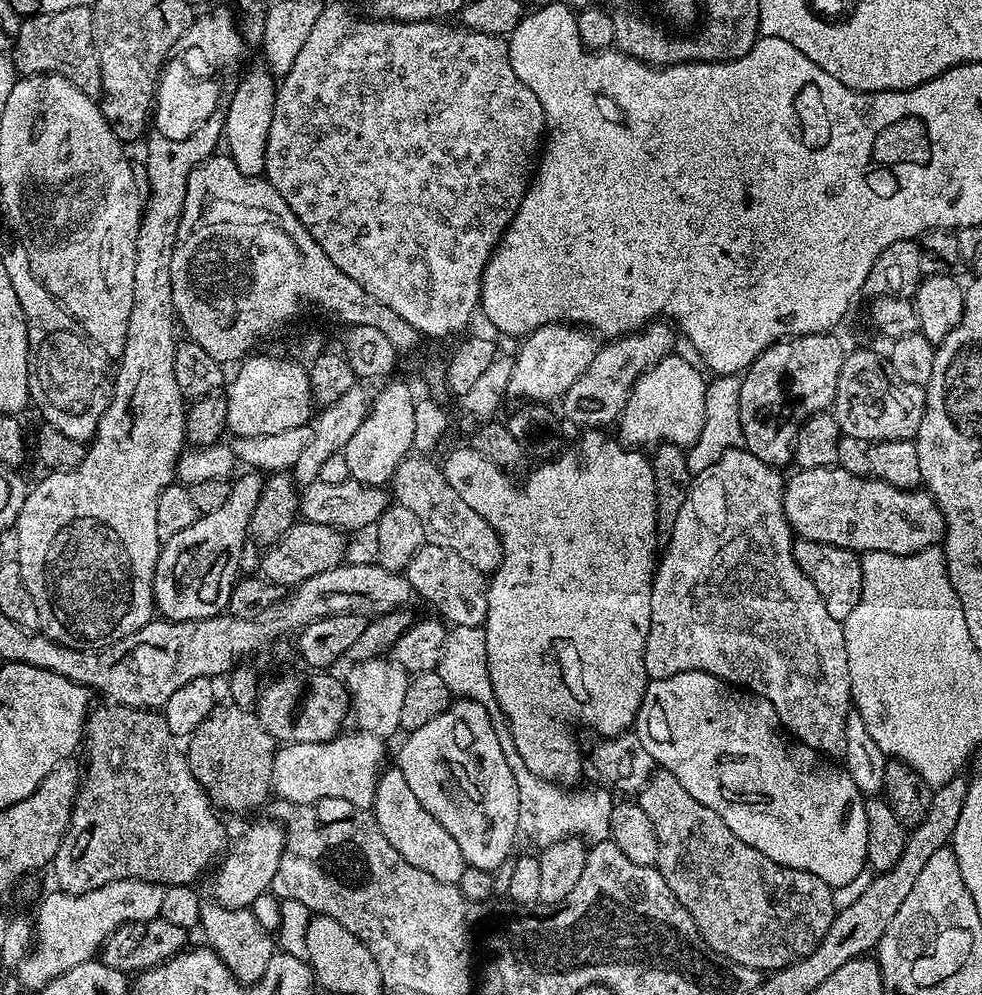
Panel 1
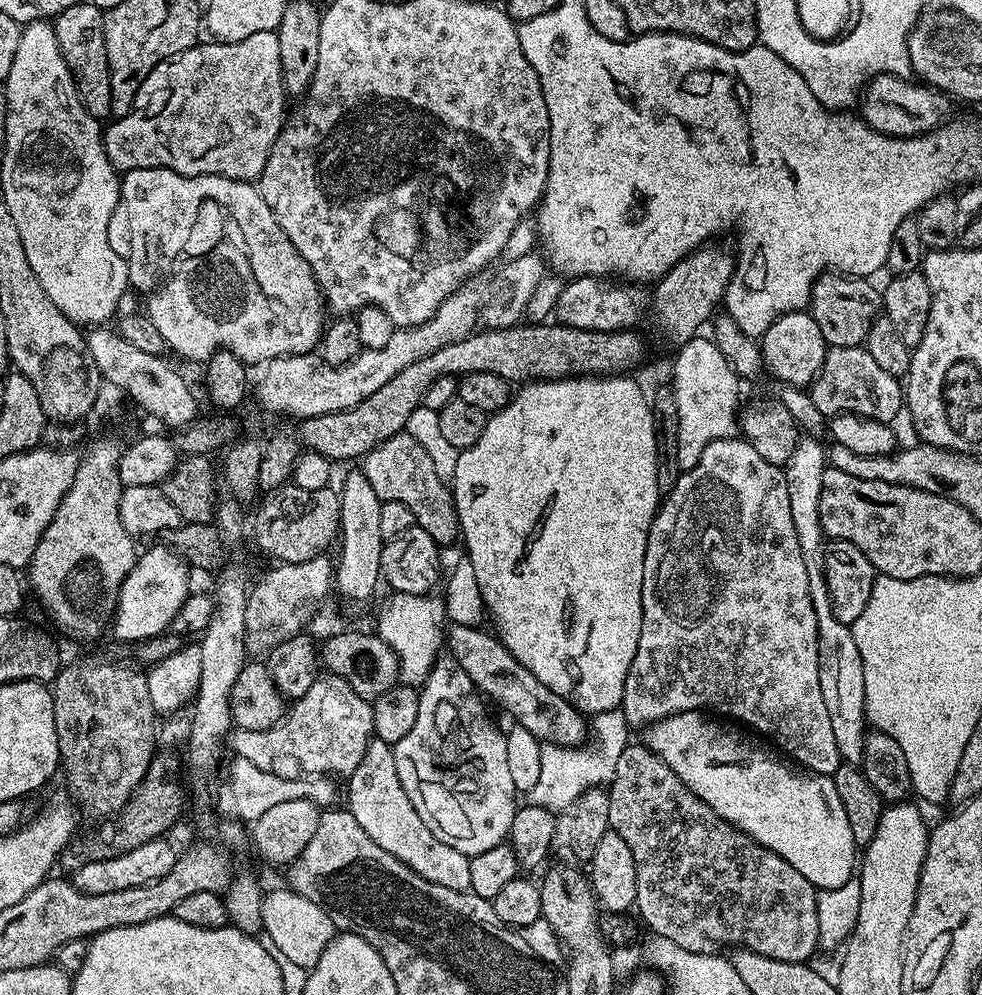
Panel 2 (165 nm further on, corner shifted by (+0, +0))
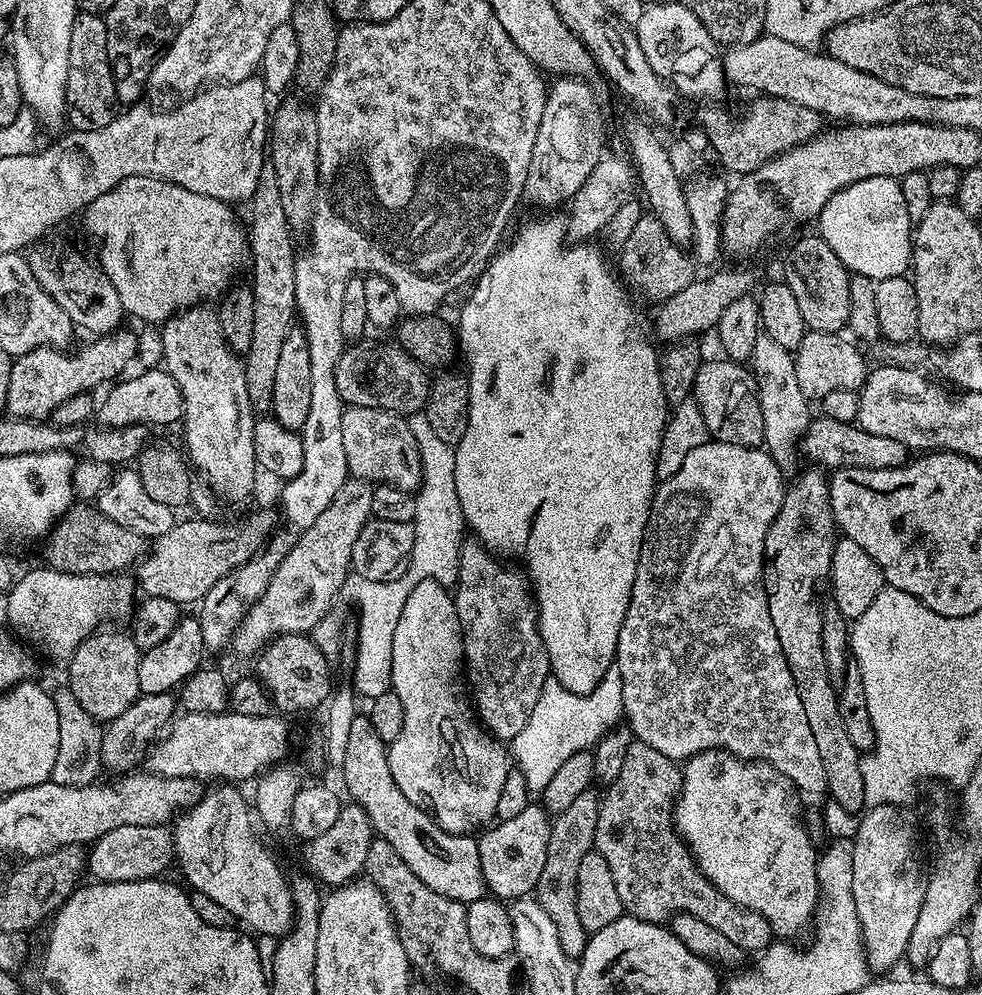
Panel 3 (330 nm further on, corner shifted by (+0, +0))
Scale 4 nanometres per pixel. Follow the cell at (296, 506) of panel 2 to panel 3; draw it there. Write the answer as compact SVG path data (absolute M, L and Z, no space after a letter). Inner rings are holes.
M275 507L273 508L260 508L257 512L250 513L248 520L242 521L240 525L224 526L210 524L206 520L181 519L173 528L166 530L166 534L157 536L151 541L148 555L140 561L135 569L136 574L134 572L139 591L141 593L144 591L145 597L170 598L171 601L181 606L192 603L195 605L197 602L203 601L204 596L214 586L214 582L218 582L223 576L230 574L238 566L242 566L247 560L253 560L264 551L268 541L272 539L278 528L278 512Z

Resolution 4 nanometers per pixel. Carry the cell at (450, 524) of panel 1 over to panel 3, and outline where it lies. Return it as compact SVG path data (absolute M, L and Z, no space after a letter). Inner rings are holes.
M345 407L342 414L342 447L346 450L349 473L355 479L366 480L373 485L398 486L398 490L413 494L419 492L424 474L418 442L407 419L397 412L381 408Z

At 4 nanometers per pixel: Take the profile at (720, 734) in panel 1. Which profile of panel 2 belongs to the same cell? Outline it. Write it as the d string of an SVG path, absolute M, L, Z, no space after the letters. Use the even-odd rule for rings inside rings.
M703 711L679 712L647 725L643 729L642 740L651 752L666 762L666 766L670 766L670 770L674 770L674 774L678 774L678 778L682 778L682 782L686 782L690 790L694 790L694 794L698 794L698 798L702 798L702 802L706 802L706 806L710 806L710 810L774 854L786 858L786 862L790 862L790 866L794 866L794 870L798 870L798 874L802 874L802 878L810 881L816 889L846 886L858 868L858 846L854 842L854 834L850 834L850 821L846 819L842 798L838 798L838 786L834 786L830 776L820 776L793 766L763 739L731 726L736 727Z

